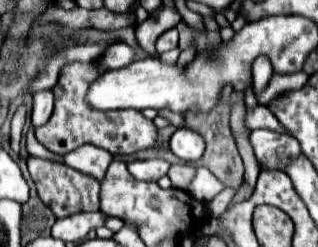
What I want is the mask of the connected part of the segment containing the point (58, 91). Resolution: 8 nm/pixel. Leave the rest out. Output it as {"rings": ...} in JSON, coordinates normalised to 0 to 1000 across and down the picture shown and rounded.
{"rings":[[[217,251],[192,275],[179,340],[160,356],[173,389],[173,445],[154,478],[154,494],[110,526],[116,567],[173,623],[211,623],[261,583],[292,583],[305,599],[324,599],[349,615],[355,632],[399,632],[425,623],[437,607],[494,599],[500,551],[481,486],[462,486],[437,445],[399,437],[399,445],[299,445],[274,421],[267,389],[286,348],[286,332],[318,308],[330,283],[311,275],[299,251]]]}

